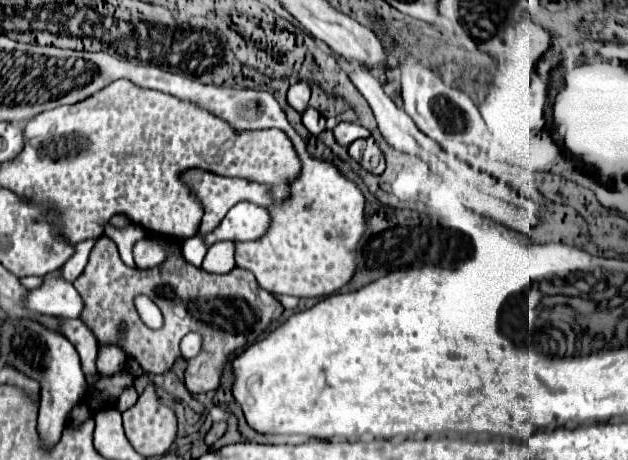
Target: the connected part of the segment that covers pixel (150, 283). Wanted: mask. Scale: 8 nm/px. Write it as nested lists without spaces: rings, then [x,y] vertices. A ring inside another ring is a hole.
[[[100,236],[100,240],[96,240],[84,272],[74,280],[74,288],[80,292],[80,296],[84,300],[84,316],[80,316],[80,318],[88,324],[88,328],[96,336],[98,346],[100,344],[120,344],[124,348],[124,354],[128,358],[136,360],[146,374],[168,372],[172,368],[174,360],[180,356],[180,348],[178,348],[180,340],[188,332],[198,332],[202,336],[202,350],[198,356],[188,360],[188,368],[186,368],[186,388],[192,394],[216,390],[220,386],[222,366],[226,364],[228,356],[236,348],[246,346],[252,338],[258,338],[258,334],[268,330],[270,324],[276,322],[284,312],[280,302],[270,292],[260,288],[256,278],[252,276],[252,272],[248,272],[244,268],[236,266],[234,272],[228,272],[228,274],[210,274],[202,268],[188,264],[180,252],[176,256],[168,256],[168,260],[164,260],[164,264],[160,264],[160,268],[148,268],[148,270],[130,268],[120,260],[116,244],[106,236]],[[138,294],[150,296],[150,300],[160,308],[160,312],[164,316],[164,326],[160,330],[150,330],[142,322],[138,322],[138,314],[134,308],[134,296],[138,296]],[[120,322],[126,322],[124,338],[118,334]]]

